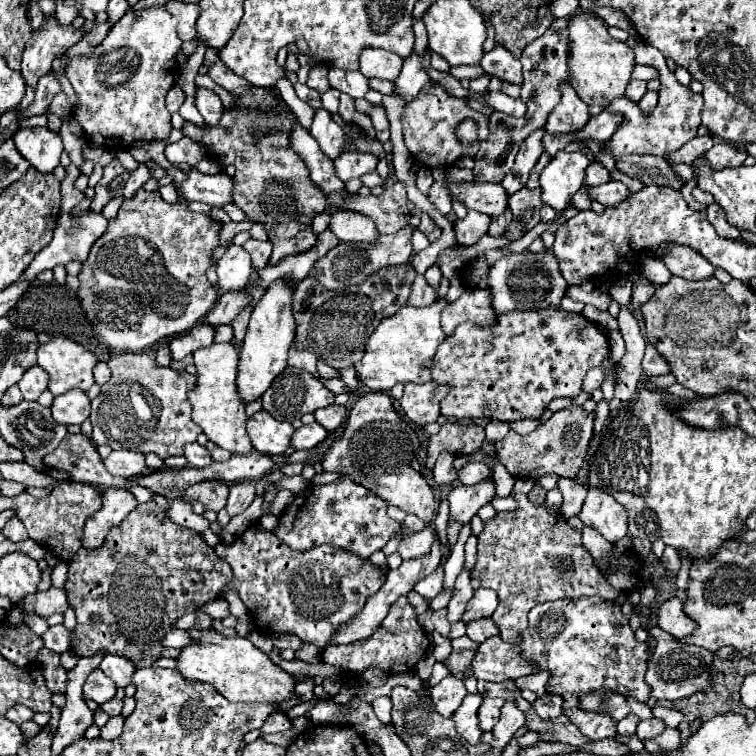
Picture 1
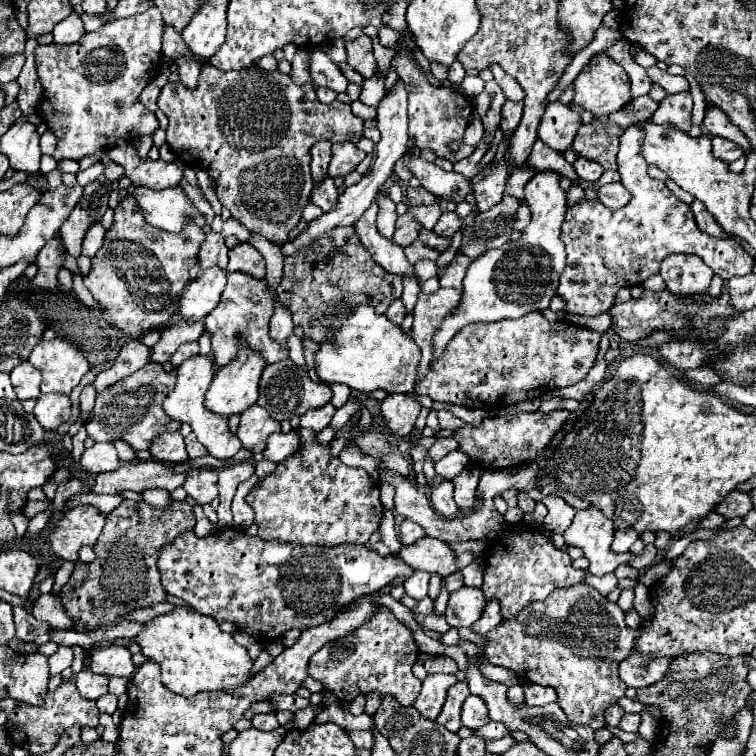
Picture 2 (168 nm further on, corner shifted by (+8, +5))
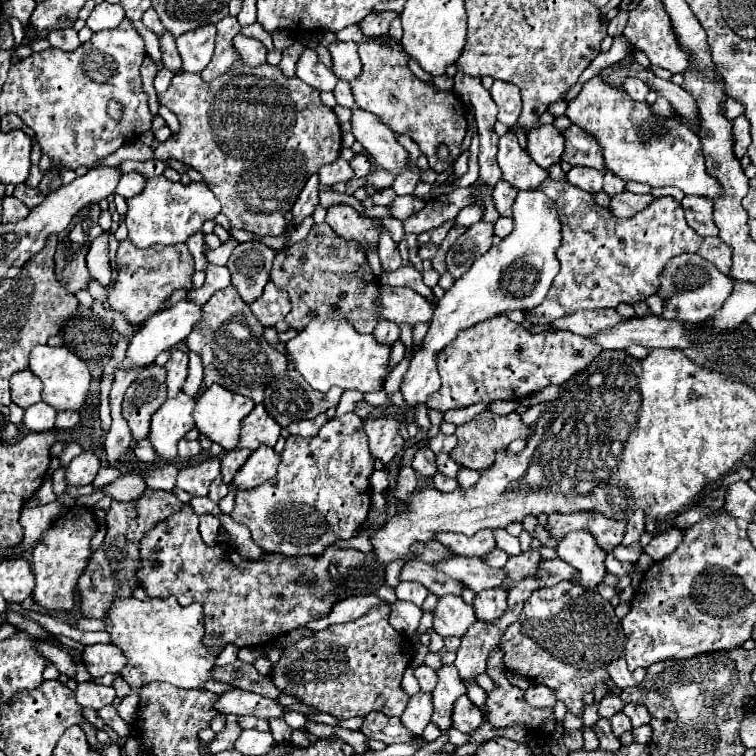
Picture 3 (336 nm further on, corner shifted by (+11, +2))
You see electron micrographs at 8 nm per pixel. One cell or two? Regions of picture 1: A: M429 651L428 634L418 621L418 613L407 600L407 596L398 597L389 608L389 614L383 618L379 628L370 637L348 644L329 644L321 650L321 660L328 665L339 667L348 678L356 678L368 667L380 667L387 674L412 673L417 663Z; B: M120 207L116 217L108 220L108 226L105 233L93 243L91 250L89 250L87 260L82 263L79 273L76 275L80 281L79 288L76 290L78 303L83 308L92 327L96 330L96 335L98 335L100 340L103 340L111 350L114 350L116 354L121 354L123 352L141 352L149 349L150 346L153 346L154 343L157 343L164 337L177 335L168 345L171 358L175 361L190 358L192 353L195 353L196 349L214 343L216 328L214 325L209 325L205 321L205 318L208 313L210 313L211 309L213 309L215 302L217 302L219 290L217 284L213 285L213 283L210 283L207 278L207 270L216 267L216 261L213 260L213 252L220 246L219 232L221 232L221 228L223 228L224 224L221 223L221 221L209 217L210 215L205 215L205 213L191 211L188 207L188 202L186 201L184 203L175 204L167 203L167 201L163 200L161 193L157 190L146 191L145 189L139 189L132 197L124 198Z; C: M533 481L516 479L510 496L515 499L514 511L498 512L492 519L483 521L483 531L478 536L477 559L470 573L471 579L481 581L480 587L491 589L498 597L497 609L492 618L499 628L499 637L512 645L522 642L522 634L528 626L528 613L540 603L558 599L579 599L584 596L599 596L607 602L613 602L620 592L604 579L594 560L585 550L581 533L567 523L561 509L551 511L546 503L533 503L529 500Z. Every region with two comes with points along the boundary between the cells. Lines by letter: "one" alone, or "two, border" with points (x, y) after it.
A: one
B: two, border (204, 321), (202, 320), (192, 327), (175, 334)
C: one

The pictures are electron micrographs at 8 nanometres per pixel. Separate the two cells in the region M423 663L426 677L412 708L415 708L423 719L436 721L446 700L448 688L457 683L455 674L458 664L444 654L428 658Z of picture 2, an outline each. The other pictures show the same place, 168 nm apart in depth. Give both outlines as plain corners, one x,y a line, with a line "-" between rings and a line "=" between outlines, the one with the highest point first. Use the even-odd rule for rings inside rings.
444,654
428,658
423,663
426,675
435,673
456,674
458,671
458,664
455,663
455,660
=
435,673
426,675
419,696
412,704
423,719
436,721
443,708
448,688
457,683
455,674

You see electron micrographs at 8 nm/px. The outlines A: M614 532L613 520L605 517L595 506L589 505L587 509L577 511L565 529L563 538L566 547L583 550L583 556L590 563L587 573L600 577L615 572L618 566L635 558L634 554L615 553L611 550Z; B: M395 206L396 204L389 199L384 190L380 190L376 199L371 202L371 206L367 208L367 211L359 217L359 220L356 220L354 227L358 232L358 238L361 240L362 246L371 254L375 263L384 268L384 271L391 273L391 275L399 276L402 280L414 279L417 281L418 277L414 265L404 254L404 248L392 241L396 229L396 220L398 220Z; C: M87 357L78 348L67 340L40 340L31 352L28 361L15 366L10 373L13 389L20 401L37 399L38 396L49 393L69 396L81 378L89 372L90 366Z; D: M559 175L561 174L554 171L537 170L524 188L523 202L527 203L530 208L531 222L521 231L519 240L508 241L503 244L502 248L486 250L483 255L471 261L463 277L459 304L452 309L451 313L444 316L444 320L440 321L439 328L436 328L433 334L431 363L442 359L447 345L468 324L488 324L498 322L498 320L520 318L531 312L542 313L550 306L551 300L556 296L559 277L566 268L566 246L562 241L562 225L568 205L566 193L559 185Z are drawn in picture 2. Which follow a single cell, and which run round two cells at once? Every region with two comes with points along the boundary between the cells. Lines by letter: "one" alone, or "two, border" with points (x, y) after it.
A: one
B: two, border (376, 199), (375, 229), (380, 235), (391, 241)
C: two, border (28, 360), (39, 371), (41, 376), (39, 390), (41, 392)
D: one

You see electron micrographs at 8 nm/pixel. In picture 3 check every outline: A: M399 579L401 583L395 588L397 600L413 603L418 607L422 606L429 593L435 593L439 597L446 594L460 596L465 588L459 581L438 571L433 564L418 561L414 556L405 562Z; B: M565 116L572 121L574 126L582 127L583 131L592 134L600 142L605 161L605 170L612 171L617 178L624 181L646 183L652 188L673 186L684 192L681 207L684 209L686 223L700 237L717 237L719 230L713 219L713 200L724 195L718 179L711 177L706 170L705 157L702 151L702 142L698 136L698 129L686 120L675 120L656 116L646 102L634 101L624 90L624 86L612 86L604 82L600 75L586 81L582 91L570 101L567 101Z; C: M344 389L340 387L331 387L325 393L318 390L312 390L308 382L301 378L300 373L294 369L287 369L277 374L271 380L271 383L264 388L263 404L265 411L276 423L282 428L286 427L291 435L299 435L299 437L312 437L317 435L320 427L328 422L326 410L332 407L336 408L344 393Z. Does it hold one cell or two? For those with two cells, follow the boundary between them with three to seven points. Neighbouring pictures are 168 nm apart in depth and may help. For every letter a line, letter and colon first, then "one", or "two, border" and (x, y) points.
A: two, border (401, 582), (403, 580), (418, 581), (429, 592)
B: two, border (685, 195), (705, 196), (712, 200)
C: two, border (324, 413), (322, 412), (309, 419), (299, 418), (286, 427)

